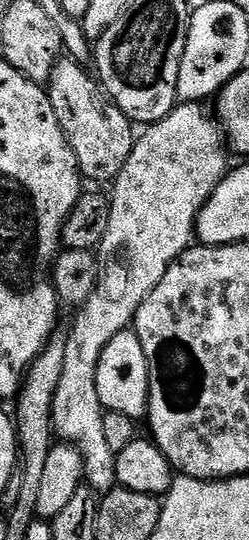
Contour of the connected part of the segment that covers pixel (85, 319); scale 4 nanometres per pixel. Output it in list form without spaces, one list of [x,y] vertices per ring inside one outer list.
[[[179,103],[171,110],[170,115],[165,119],[156,121],[154,125],[146,126],[138,134],[133,151],[129,155],[129,159],[125,163],[125,167],[121,167],[121,175],[117,175],[113,182],[113,188],[110,190],[109,200],[111,202],[111,214],[109,215],[109,227],[103,236],[103,242],[99,244],[97,250],[97,260],[99,262],[99,278],[95,283],[95,290],[89,299],[83,304],[82,309],[74,314],[75,322],[71,325],[71,330],[65,333],[67,342],[65,343],[65,367],[61,370],[61,383],[57,383],[57,395],[53,395],[53,411],[51,412],[51,427],[54,436],[60,442],[73,445],[83,460],[83,480],[86,488],[95,490],[96,494],[102,495],[113,488],[116,488],[115,479],[115,453],[109,451],[109,447],[105,440],[103,430],[103,414],[105,408],[101,403],[101,399],[97,399],[97,369],[102,352],[105,351],[107,344],[122,329],[128,328],[132,324],[131,320],[135,316],[140,316],[141,310],[147,304],[147,297],[153,291],[153,287],[157,287],[157,283],[161,283],[161,279],[165,279],[165,271],[169,271],[169,267],[176,259],[181,256],[186,249],[192,248],[193,238],[196,236],[195,220],[199,218],[199,213],[203,209],[203,204],[213,195],[213,191],[222,183],[224,177],[229,172],[229,164],[227,165],[227,157],[229,158],[229,150],[225,144],[223,130],[219,128],[219,122],[210,112],[203,110],[204,106],[199,103]]]

